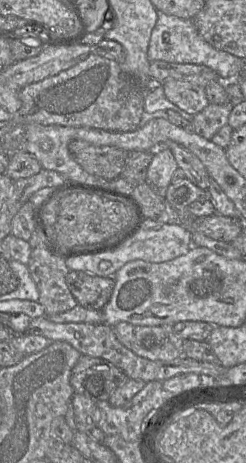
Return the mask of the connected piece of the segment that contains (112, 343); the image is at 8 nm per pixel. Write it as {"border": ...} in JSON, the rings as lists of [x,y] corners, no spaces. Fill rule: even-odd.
{"border":[[[46,316],[30,320],[25,334],[44,336],[52,341],[65,341],[73,346],[83,355],[105,359],[121,369],[130,379],[150,381],[164,381],[182,373],[196,373],[198,375],[209,375],[221,377],[229,369],[218,362],[198,361],[181,356],[174,360],[150,360],[135,354],[125,347],[116,337],[113,327],[103,324],[92,323],[55,323]]]}

